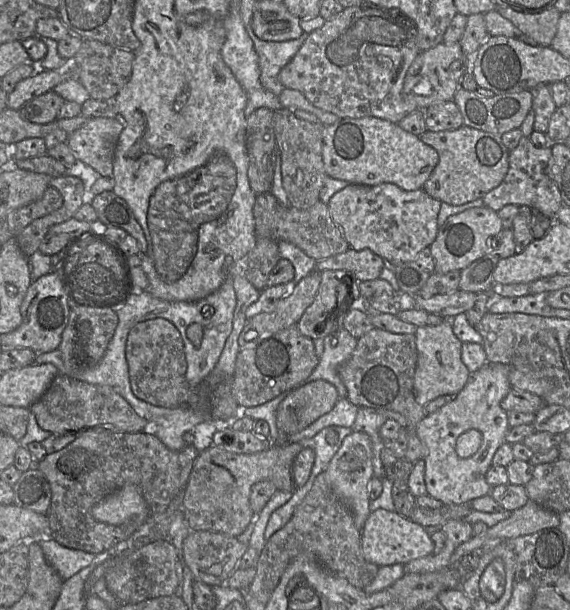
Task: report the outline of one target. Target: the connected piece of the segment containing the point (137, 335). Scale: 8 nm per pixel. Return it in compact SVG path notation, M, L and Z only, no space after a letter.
M154 318L135 324L127 337L126 360L132 392L143 401L164 408L187 407L215 420L240 415L241 406L232 393L232 375L215 367L198 384L189 384L182 336L167 319Z

